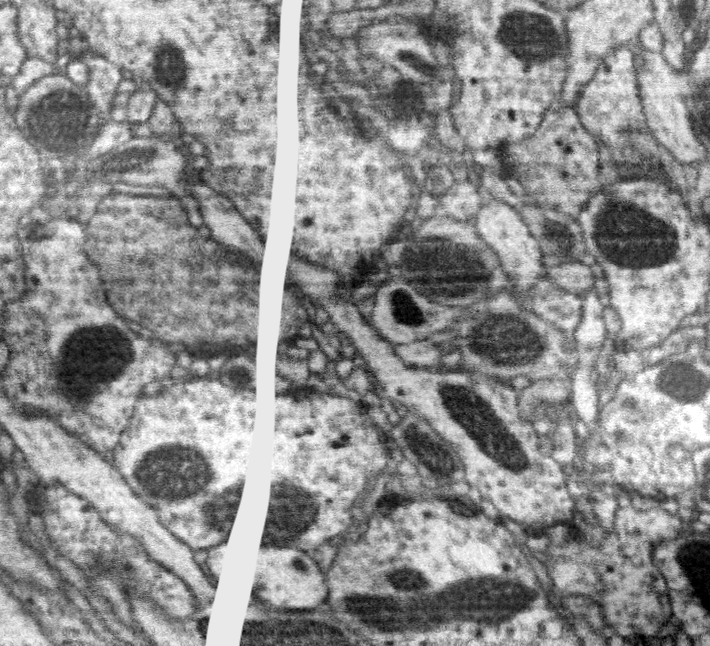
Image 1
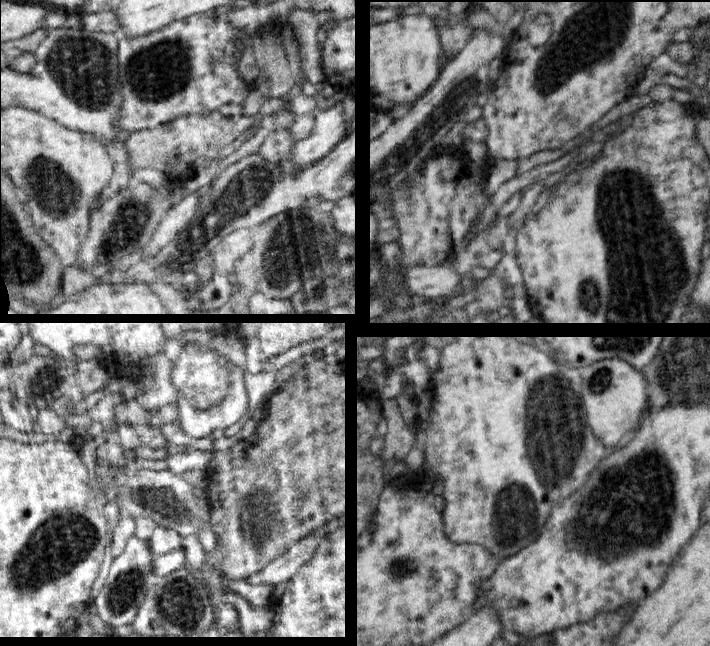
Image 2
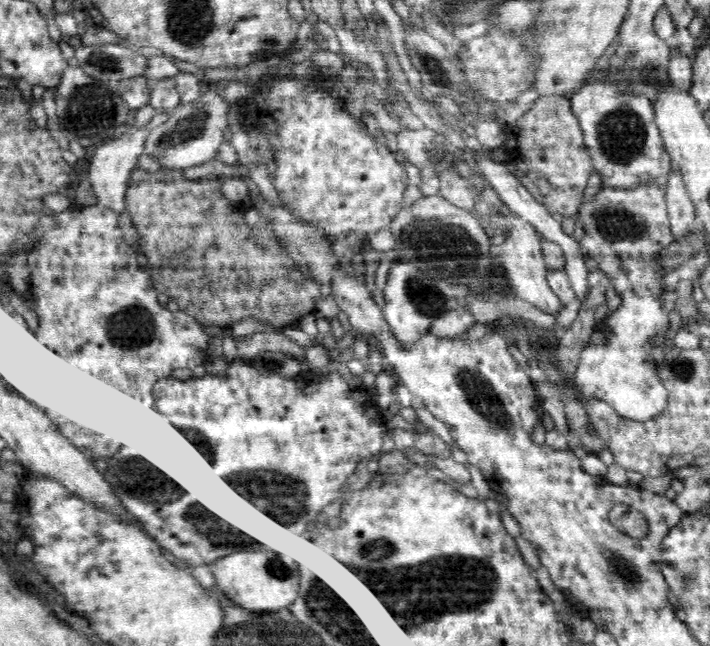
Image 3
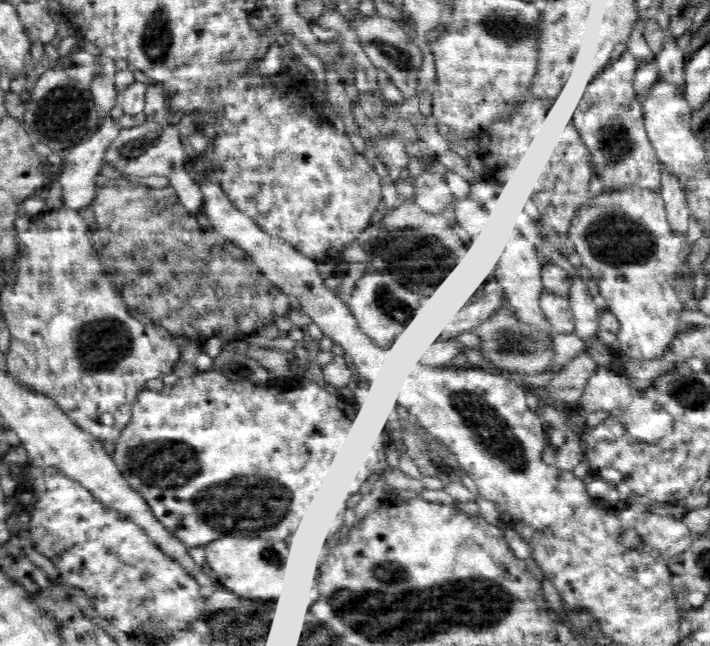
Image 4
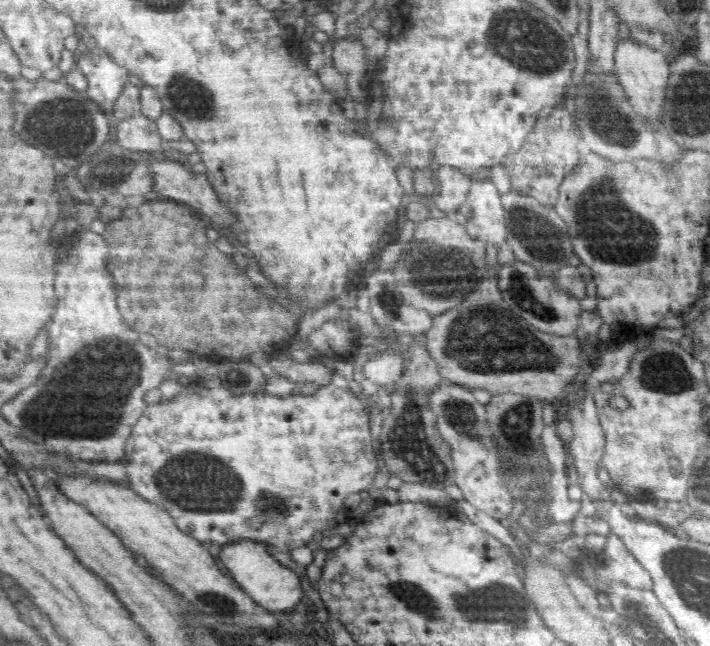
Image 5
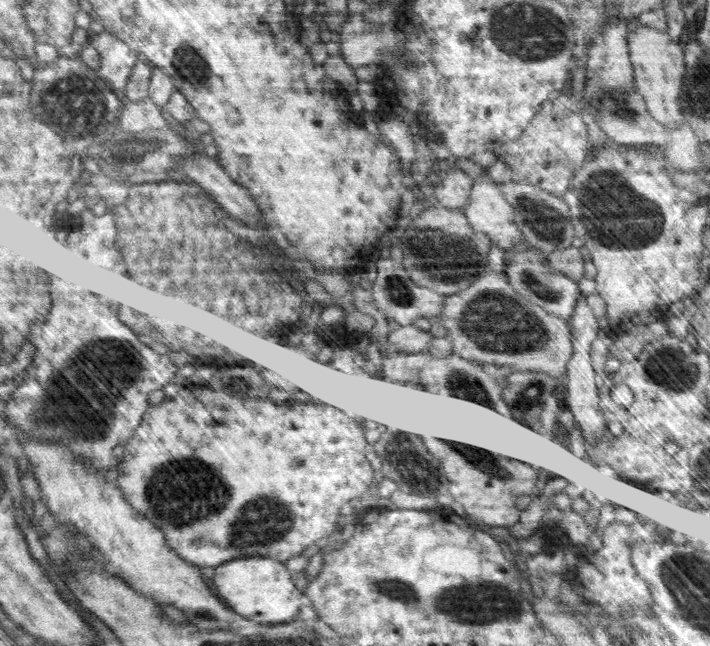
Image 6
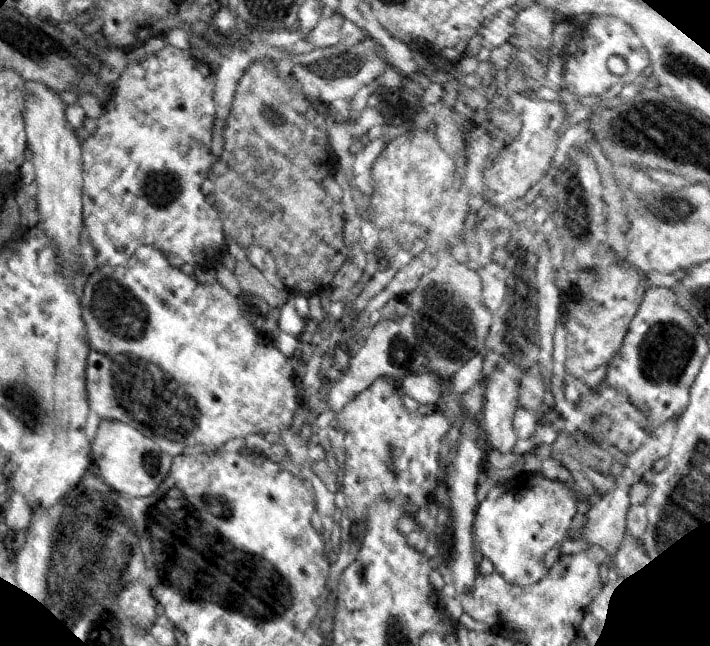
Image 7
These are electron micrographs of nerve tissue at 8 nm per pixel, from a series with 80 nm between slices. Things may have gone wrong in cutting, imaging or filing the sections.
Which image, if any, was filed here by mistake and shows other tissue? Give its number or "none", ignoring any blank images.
none

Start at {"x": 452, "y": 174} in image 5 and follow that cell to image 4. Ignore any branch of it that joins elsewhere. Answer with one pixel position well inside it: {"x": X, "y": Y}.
{"x": 433, "y": 195}

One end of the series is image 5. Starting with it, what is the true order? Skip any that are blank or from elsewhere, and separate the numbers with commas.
5, 6, 1, 4, 3, 7, 2

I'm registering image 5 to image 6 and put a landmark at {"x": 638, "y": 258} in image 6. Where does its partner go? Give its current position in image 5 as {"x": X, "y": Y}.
{"x": 631, "y": 274}

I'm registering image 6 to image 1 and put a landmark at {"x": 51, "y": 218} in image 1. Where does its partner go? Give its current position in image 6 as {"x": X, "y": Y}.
{"x": 81, "y": 204}

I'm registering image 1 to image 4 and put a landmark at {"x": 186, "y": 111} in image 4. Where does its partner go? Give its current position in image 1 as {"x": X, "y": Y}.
{"x": 197, "y": 120}

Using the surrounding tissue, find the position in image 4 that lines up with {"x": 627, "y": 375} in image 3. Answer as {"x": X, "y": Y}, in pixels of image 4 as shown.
{"x": 636, "y": 399}

